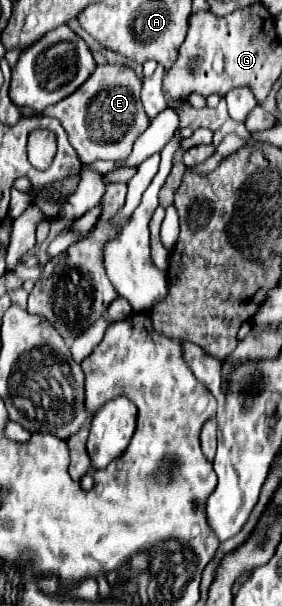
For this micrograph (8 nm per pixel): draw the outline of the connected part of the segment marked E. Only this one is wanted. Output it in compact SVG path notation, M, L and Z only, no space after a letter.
M106 63L102 67L96 67L96 71L84 81L78 91L82 89L90 89L90 107L86 97L74 93L68 95L68 99L62 99L60 103L48 107L44 115L56 117L62 123L64 131L68 133L68 141L80 155L82 163L94 163L98 159L113 162L126 160L138 135L144 133L144 129L150 125L150 119L140 103L140 77L130 67L124 67L120 63Z

